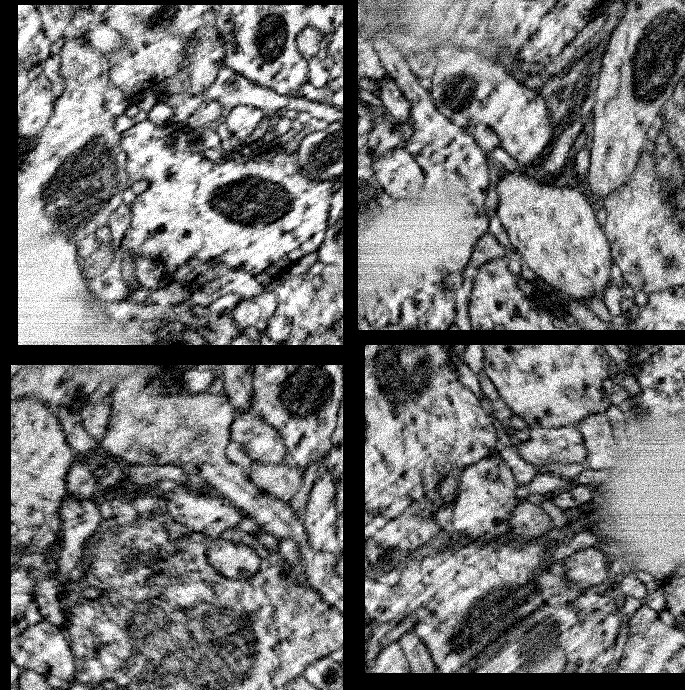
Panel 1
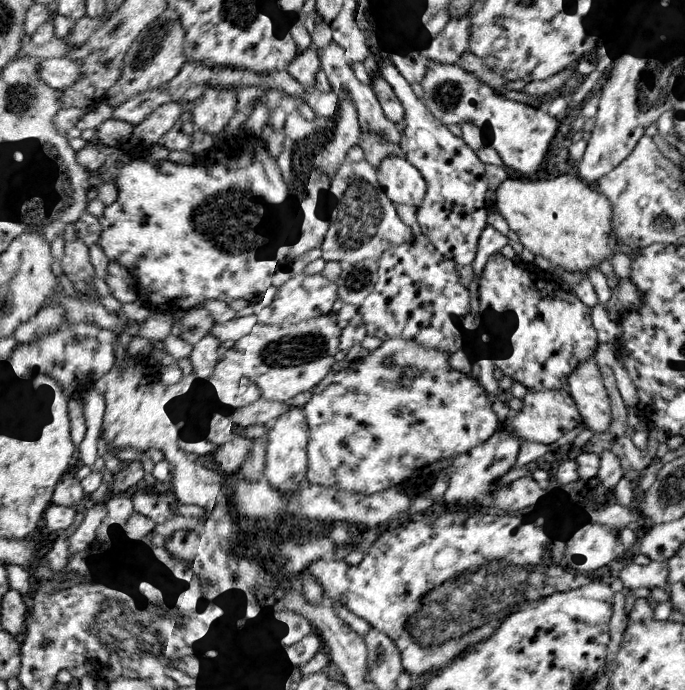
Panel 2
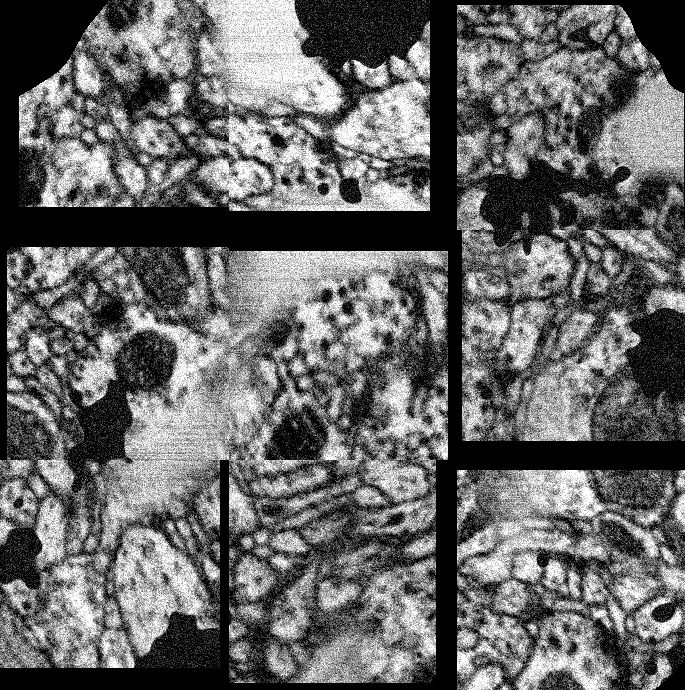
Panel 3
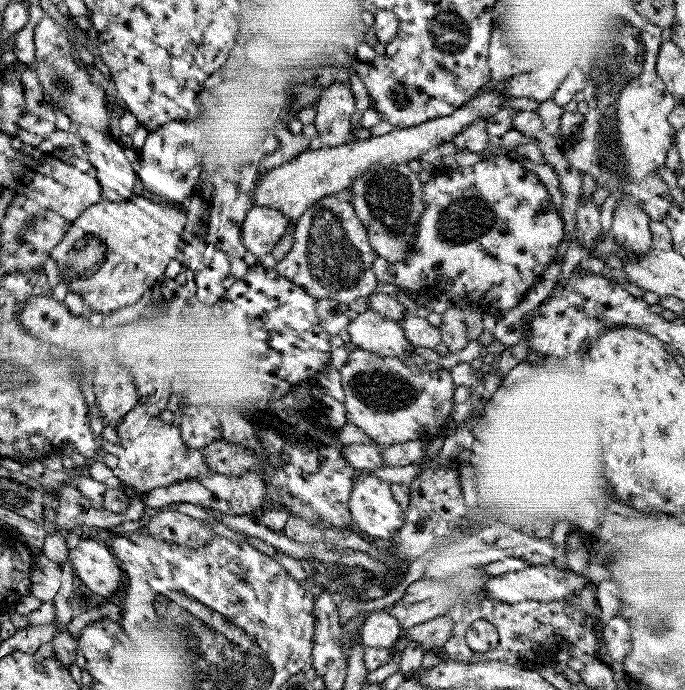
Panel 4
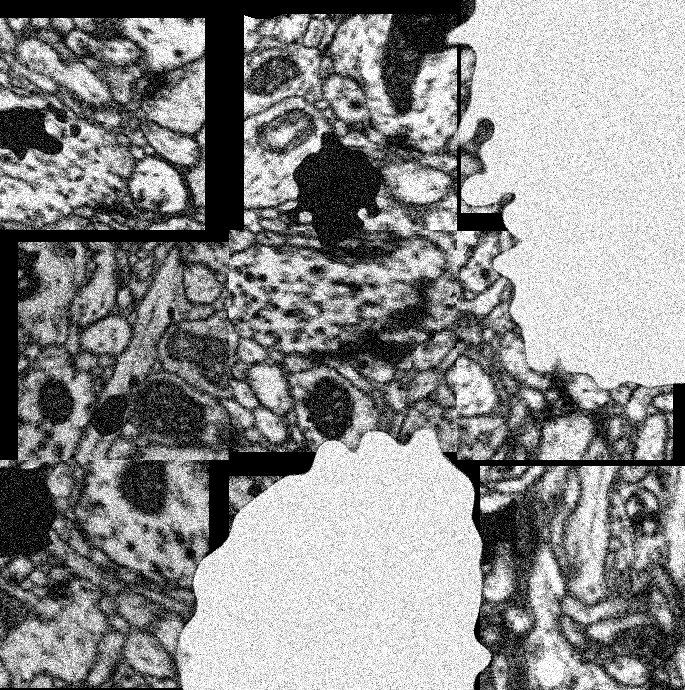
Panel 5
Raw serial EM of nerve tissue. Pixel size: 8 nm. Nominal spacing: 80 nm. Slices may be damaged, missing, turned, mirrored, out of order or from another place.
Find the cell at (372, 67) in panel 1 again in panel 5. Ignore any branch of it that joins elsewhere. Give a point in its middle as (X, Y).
(109, 332)

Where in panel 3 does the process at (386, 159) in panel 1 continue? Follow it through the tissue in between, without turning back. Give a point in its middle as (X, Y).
(249, 176)

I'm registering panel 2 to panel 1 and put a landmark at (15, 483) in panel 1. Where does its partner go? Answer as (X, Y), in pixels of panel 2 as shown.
(8, 479)

